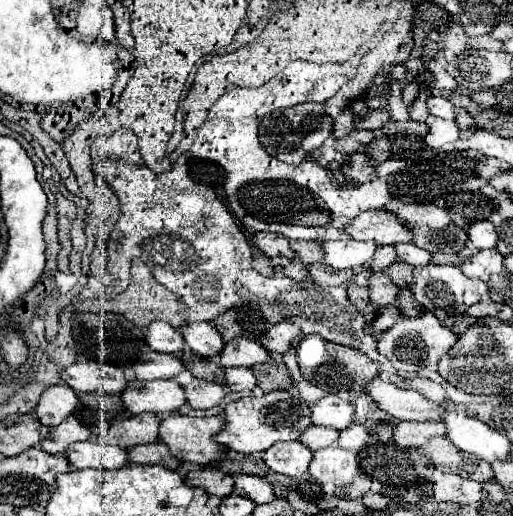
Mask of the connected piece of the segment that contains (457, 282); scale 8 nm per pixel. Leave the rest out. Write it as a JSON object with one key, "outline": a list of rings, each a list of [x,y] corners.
{"outline":[[[424,265],[414,269],[414,285],[412,285],[416,301],[432,311],[438,319],[446,319],[450,315],[462,315],[466,309],[488,297],[488,285],[478,279],[468,279],[460,267],[454,265]]]}

